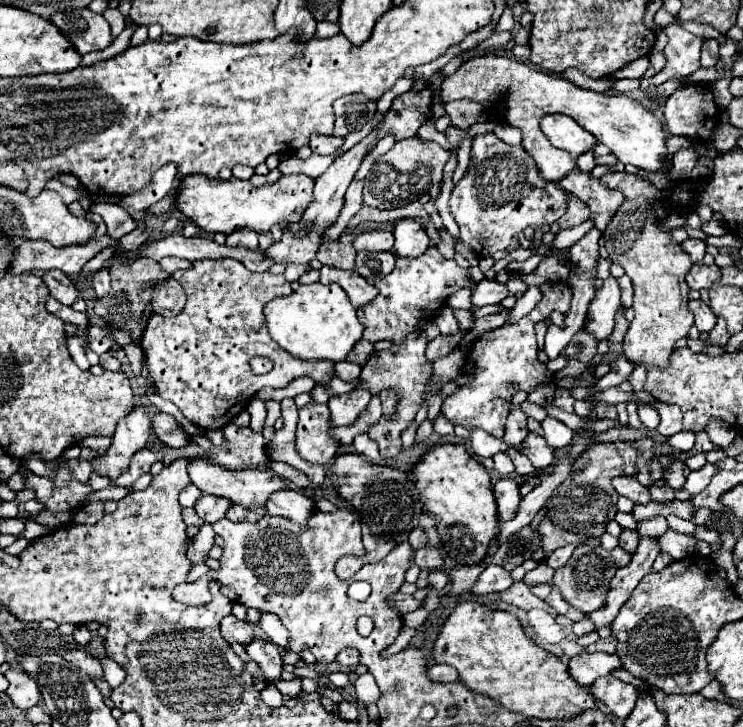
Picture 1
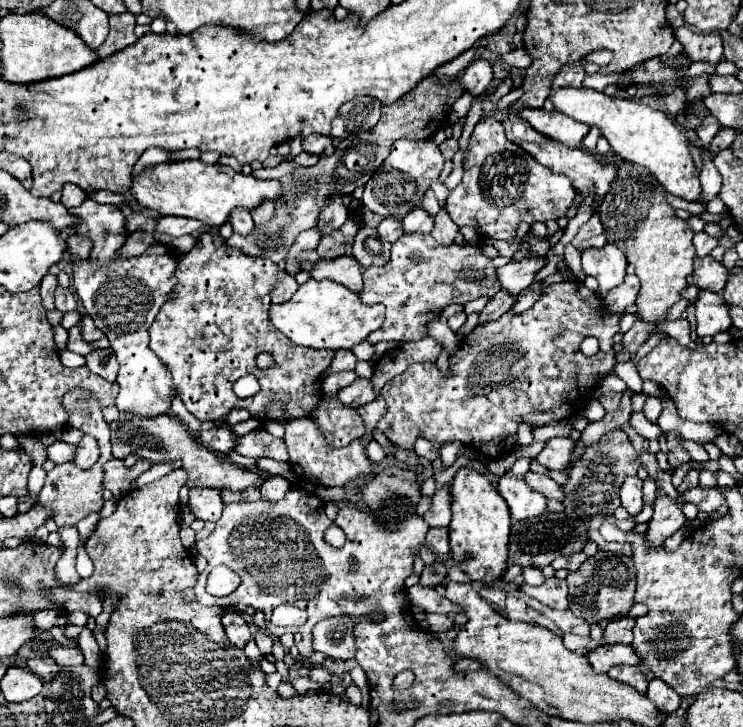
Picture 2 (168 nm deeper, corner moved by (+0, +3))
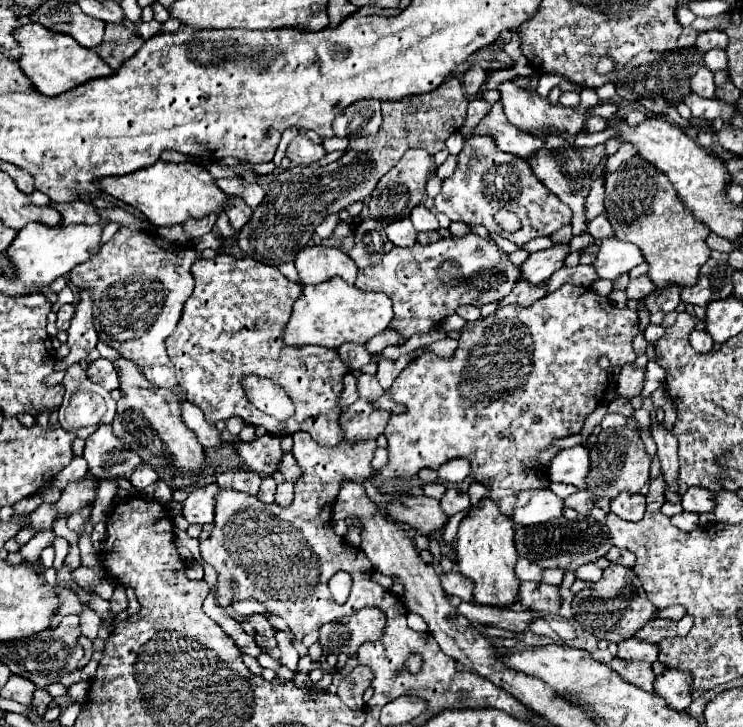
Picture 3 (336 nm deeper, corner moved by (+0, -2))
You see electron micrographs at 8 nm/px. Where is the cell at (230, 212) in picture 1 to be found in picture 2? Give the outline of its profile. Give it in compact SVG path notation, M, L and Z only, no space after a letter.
M167 161L153 167L143 169L137 177L133 177L131 193L135 199L147 207L157 211L159 215L177 215L199 219L205 225L223 225L229 213L235 207L257 207L263 199L275 199L281 189L279 181L261 181L253 175L243 175L233 171L231 167L209 165L203 161Z

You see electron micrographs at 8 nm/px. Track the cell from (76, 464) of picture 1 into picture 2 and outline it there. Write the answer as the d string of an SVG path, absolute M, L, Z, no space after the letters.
M83 435L81 443L77 445L77 457L75 457L75 465L81 469L91 469L97 463L99 457L99 443L95 437L91 435Z

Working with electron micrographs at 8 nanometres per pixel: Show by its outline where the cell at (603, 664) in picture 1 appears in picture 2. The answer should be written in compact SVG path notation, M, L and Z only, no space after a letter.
M623 643L597 647L595 651L589 653L589 661L591 661L595 673L607 673L615 665L639 665L641 663L641 659L633 651L633 647L623 645Z

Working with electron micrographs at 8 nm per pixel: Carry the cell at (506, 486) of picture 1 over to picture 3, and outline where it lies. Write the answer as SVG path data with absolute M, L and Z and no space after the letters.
M523 490L515 498L513 522L515 524L541 524L559 518L563 510L563 500L551 490Z

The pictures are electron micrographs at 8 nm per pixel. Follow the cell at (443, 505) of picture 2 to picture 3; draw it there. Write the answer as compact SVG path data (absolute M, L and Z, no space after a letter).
M449 488L445 492L445 496L439 500L439 504L441 504L441 508L447 516L453 516L453 514L457 514L461 510L467 510L471 506L469 504L469 494L467 494L465 488Z

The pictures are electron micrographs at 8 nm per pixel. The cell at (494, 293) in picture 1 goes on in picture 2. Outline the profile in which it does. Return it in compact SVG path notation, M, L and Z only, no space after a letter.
M527 255L519 261L511 261L497 269L497 277L501 283L501 289L519 295L523 289L527 289L535 275L547 265L547 255Z

